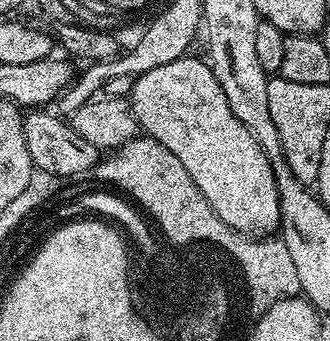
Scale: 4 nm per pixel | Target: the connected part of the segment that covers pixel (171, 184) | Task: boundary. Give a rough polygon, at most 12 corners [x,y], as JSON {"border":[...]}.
{"border":[[157,140],[100,158],[100,184],[131,191],[171,239],[226,243],[259,305],[300,294],[282,238],[251,241],[209,210]]}

